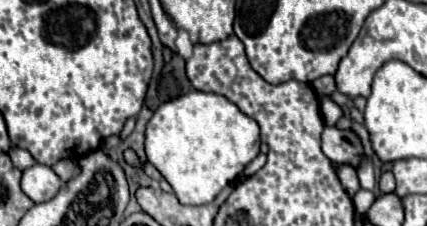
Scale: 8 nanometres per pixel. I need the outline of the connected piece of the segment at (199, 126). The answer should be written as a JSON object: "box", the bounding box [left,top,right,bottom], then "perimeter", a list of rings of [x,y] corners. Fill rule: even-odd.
{"box":[145,90,259,204],"perimeter":[[[191,90],[161,104],[145,130],[147,160],[173,186],[181,204],[209,204],[259,156],[259,124],[221,94]]]}

